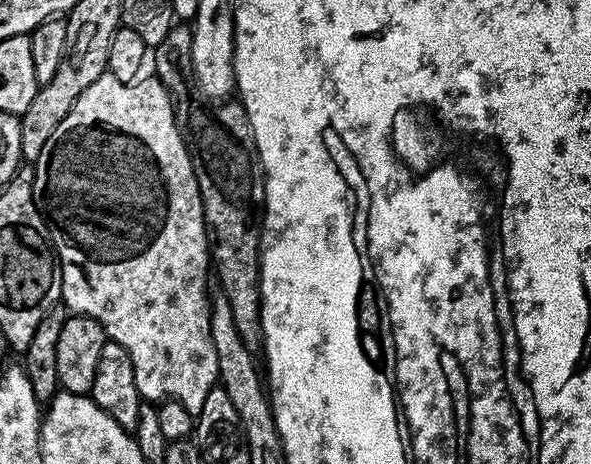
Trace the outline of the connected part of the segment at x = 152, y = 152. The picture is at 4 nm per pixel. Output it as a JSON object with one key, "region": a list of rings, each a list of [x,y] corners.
{"region":[[[109,72],[100,76],[100,80],[96,80],[96,84],[88,84],[88,88],[84,88],[84,92],[80,92],[80,100],[76,100],[76,104],[72,104],[72,112],[68,112],[68,116],[64,116],[64,120],[60,120],[60,124],[56,124],[56,132],[52,132],[52,136],[48,136],[48,144],[44,144],[44,149],[40,151],[40,156],[32,163],[34,167],[34,183],[32,183],[32,196],[36,208],[42,214],[44,224],[50,233],[50,240],[54,243],[54,253],[58,255],[58,260],[62,268],[62,297],[67,311],[70,314],[83,314],[92,320],[96,320],[104,328],[107,339],[116,344],[120,344],[128,352],[128,356],[132,356],[132,372],[136,372],[136,388],[143,399],[150,404],[158,404],[163,400],[171,398],[180,404],[184,404],[184,408],[188,408],[188,412],[198,415],[200,408],[204,408],[204,396],[208,396],[208,392],[212,392],[212,388],[218,382],[218,365],[216,364],[216,348],[212,348],[212,328],[210,327],[210,300],[211,291],[206,291],[206,285],[212,282],[212,255],[209,251],[210,240],[206,229],[206,221],[204,220],[204,208],[202,207],[202,197],[200,196],[200,188],[198,181],[194,175],[194,165],[190,159],[190,153],[186,151],[186,141],[182,139],[182,132],[178,129],[178,121],[174,115],[174,99],[166,90],[166,85],[159,82],[157,77],[146,76],[134,83],[133,86],[128,84],[120,84],[120,80],[116,80],[116,76],[112,76]]]}

